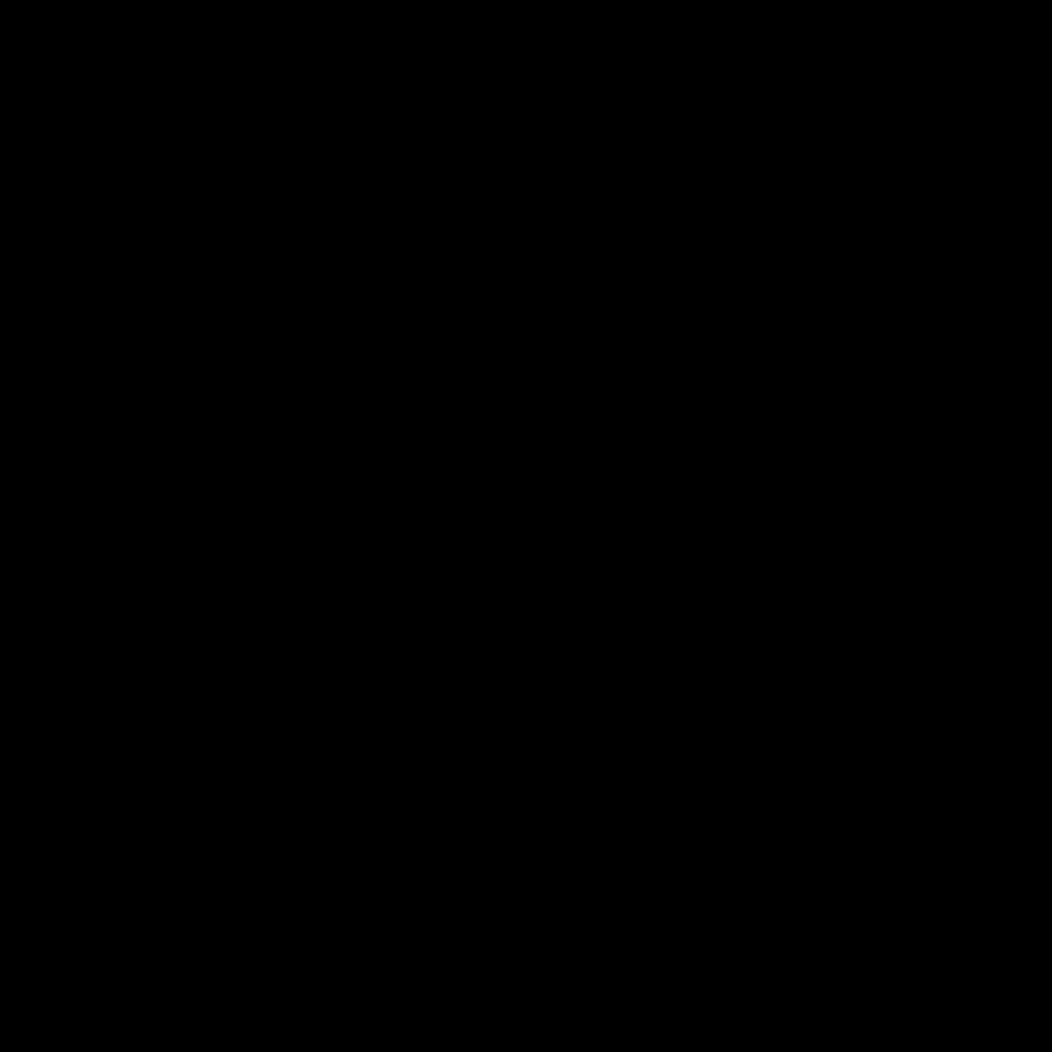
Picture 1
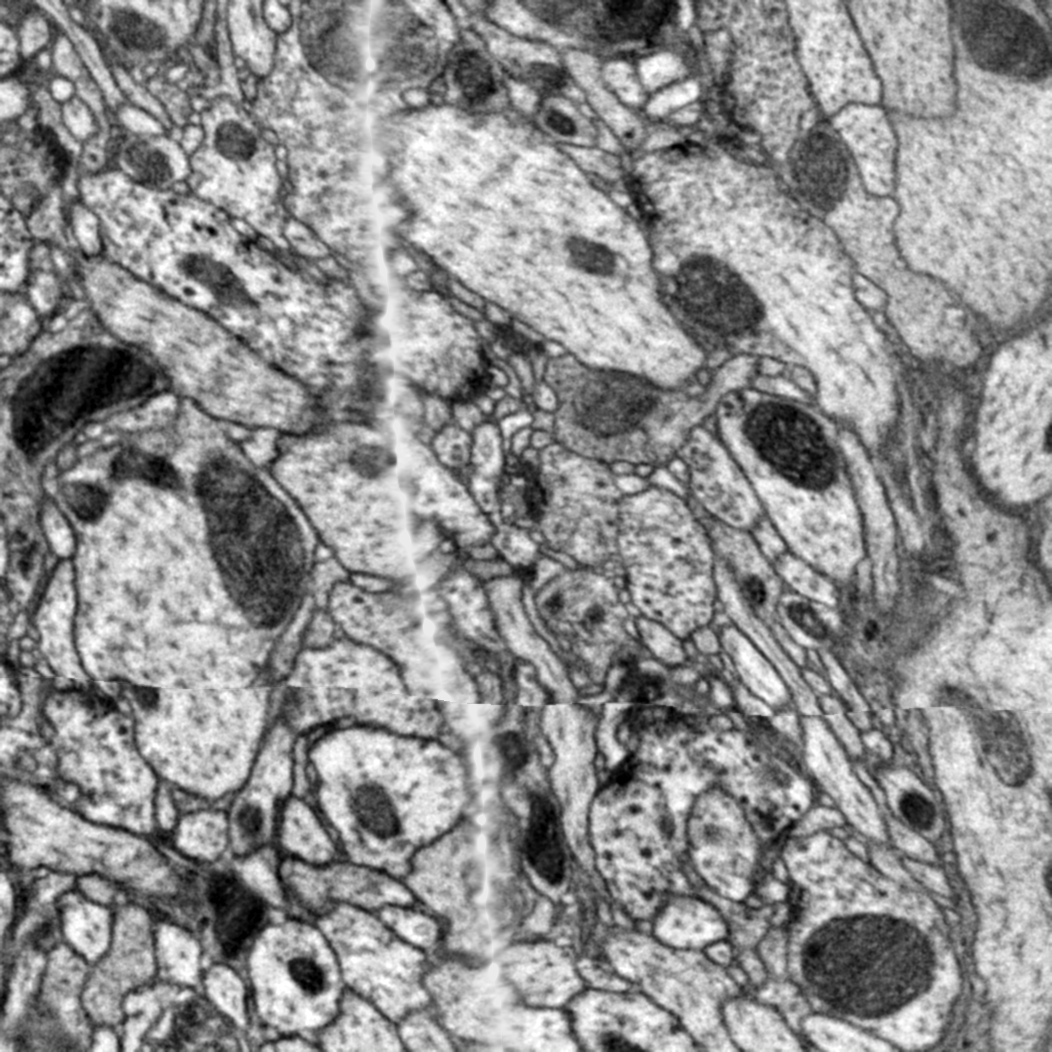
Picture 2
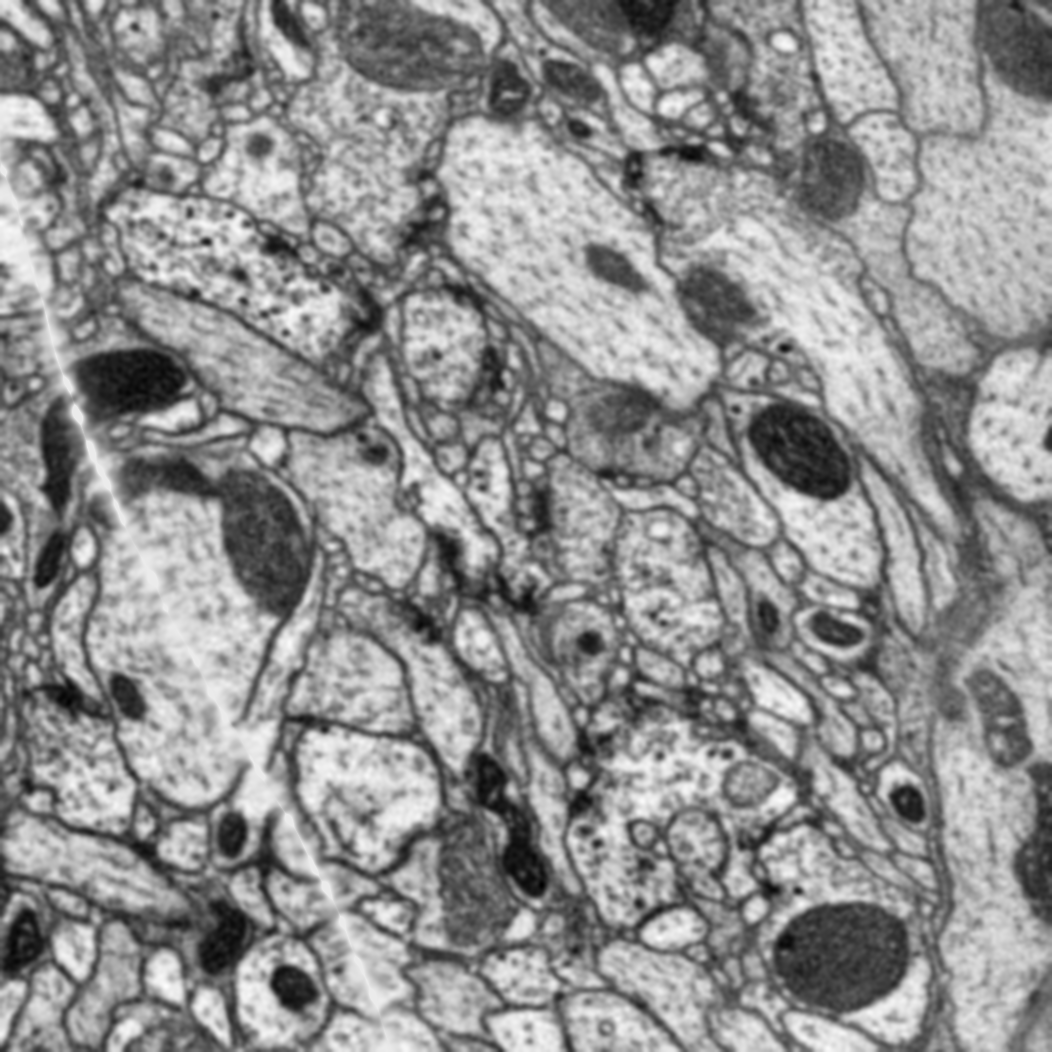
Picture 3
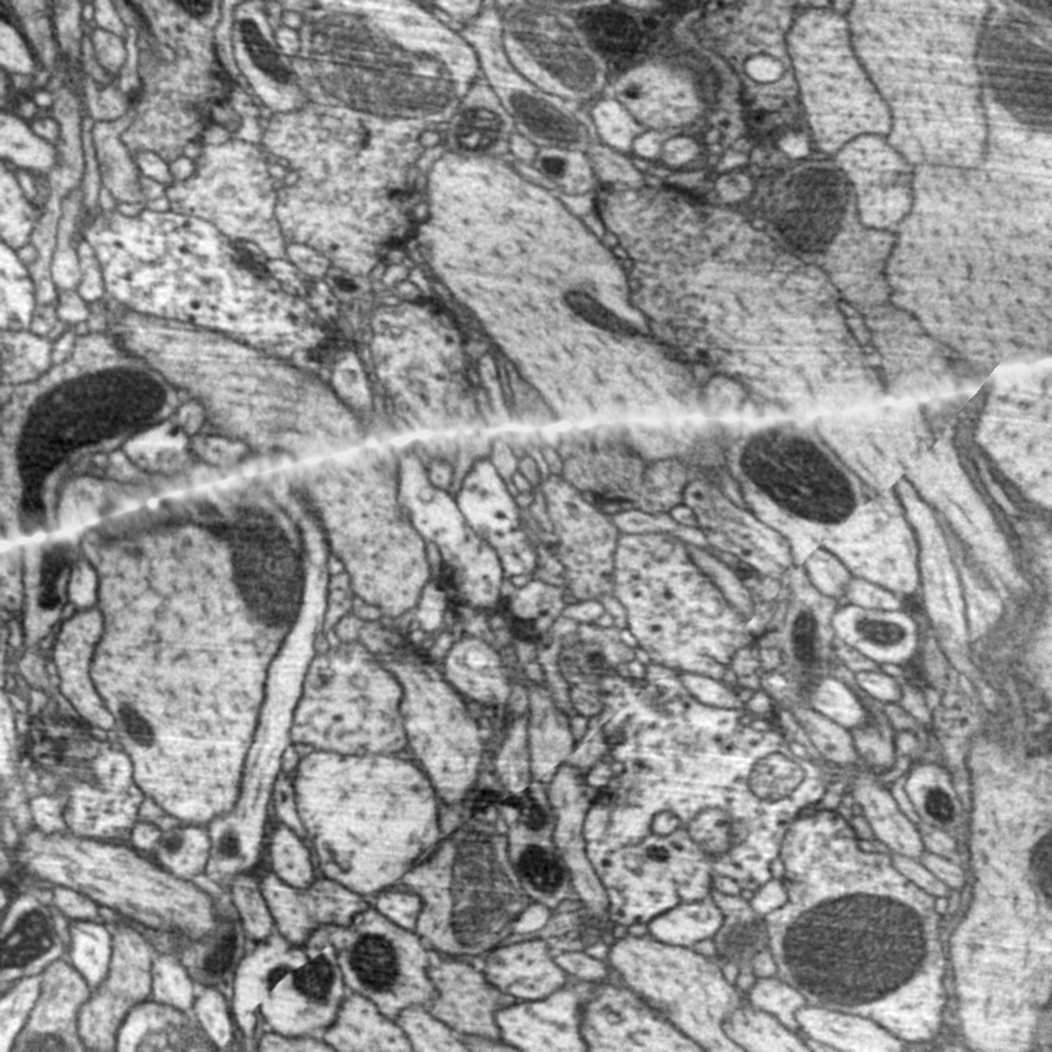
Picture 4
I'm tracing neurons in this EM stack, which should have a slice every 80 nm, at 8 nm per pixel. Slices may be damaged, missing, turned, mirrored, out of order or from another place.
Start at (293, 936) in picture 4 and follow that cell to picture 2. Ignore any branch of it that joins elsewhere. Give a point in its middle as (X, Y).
(318, 889)

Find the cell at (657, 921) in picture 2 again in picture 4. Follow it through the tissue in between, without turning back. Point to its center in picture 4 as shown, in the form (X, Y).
(684, 926)

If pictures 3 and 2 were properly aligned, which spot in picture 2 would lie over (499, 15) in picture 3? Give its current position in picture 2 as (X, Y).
(468, 16)

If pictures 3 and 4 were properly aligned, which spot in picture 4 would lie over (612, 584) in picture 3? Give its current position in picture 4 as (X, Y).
(616, 603)

